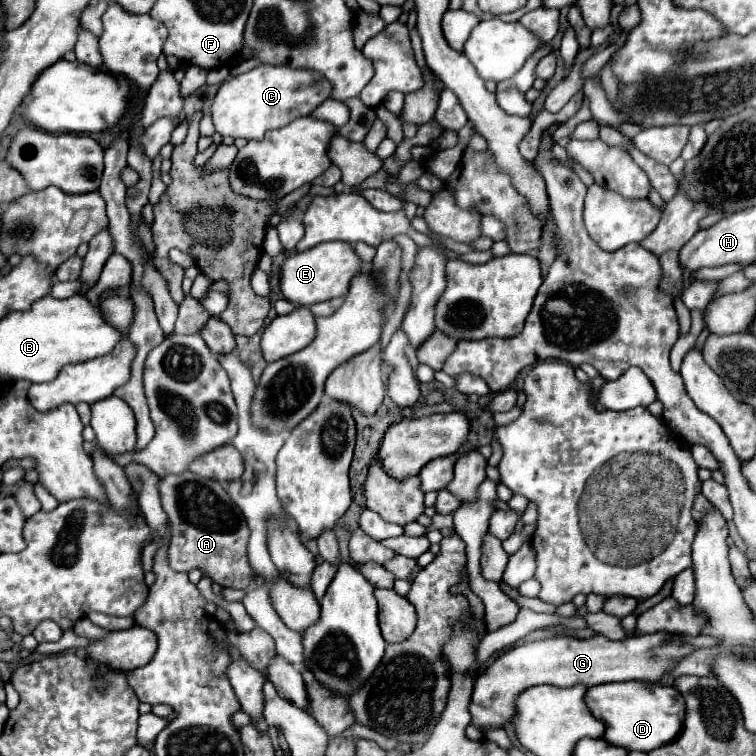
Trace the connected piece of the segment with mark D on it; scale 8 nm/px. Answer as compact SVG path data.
M608 682L592 686L588 688L584 702L590 712L606 724L602 738L608 744L624 748L628 752L650 752L656 746L660 748L672 742L684 722L684 700L680 698L680 692L660 682L648 682L646 686L644 682Z

